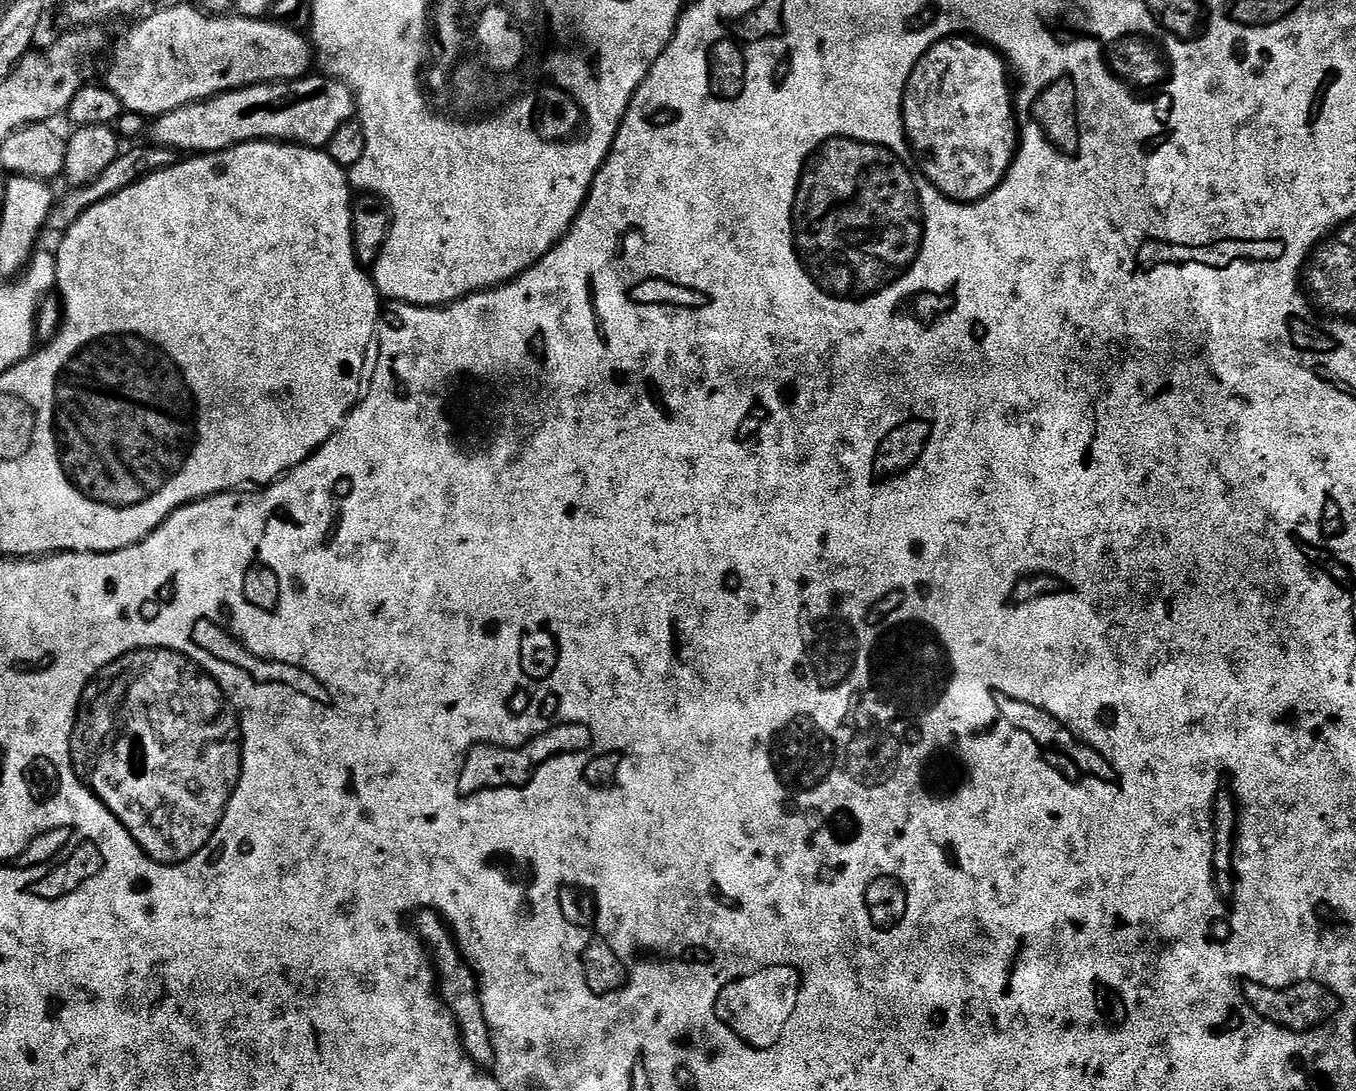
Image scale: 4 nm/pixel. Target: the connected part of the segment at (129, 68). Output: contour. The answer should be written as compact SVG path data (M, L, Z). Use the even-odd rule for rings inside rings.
M187 3L180 4L177 8L164 8L161 12L156 12L153 16L145 18L141 24L136 24L120 41L116 44L116 53L112 56L112 61L108 64L108 69L104 72L102 83L105 88L118 94L125 112L133 112L147 118L165 116L182 106L197 104L199 100L208 100L212 96L221 96L223 92L233 92L239 88L249 88L251 84L274 84L277 82L291 82L299 80L309 75L311 64L314 64L314 49L307 35L301 34L297 29L284 28L271 19L247 20L239 14L209 14L193 8Z

